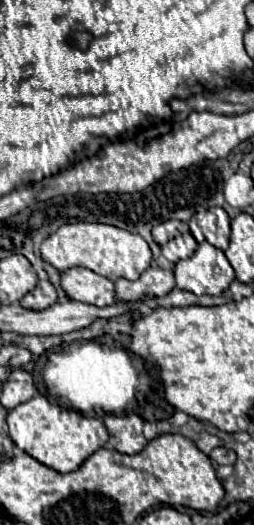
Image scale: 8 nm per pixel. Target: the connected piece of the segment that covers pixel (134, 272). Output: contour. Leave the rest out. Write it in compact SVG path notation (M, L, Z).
M69 223L59 227L41 243L41 257L45 263L53 265L57 271L67 271L71 267L87 267L97 275L111 281L125 277L137 279L151 263L151 249L143 237L129 233L125 229L103 225L103 223Z

